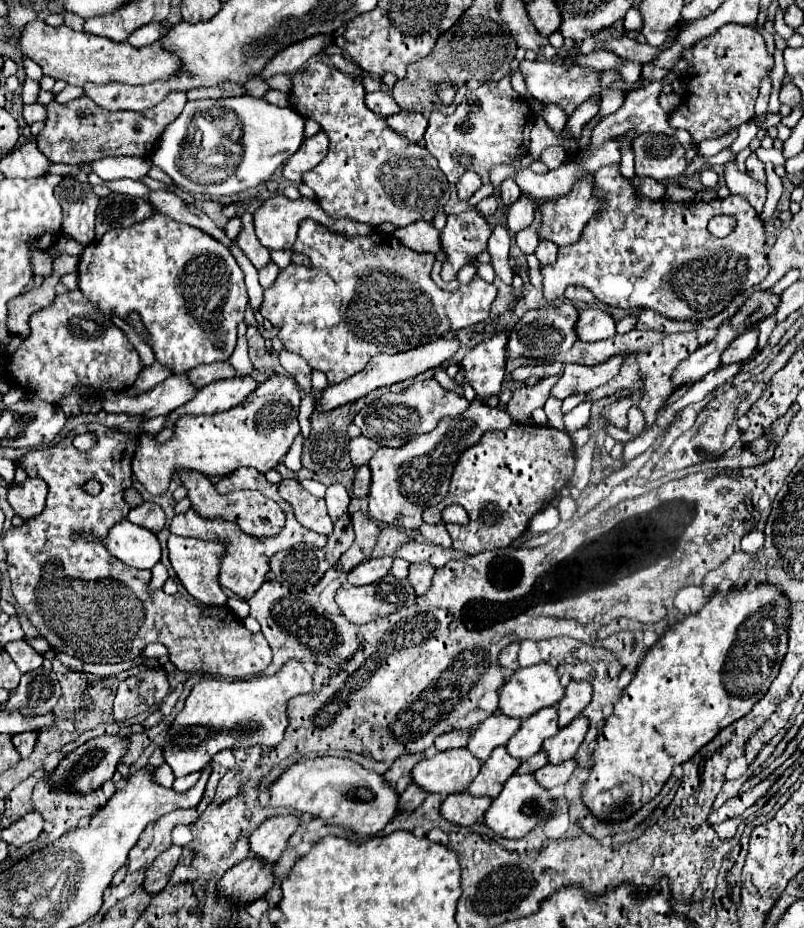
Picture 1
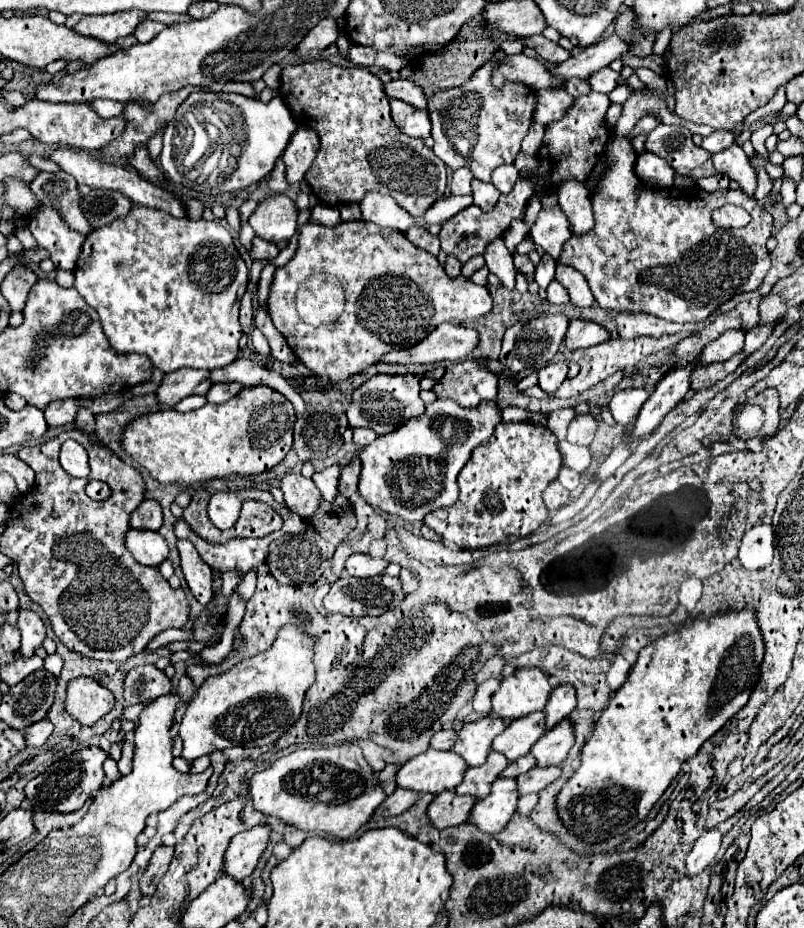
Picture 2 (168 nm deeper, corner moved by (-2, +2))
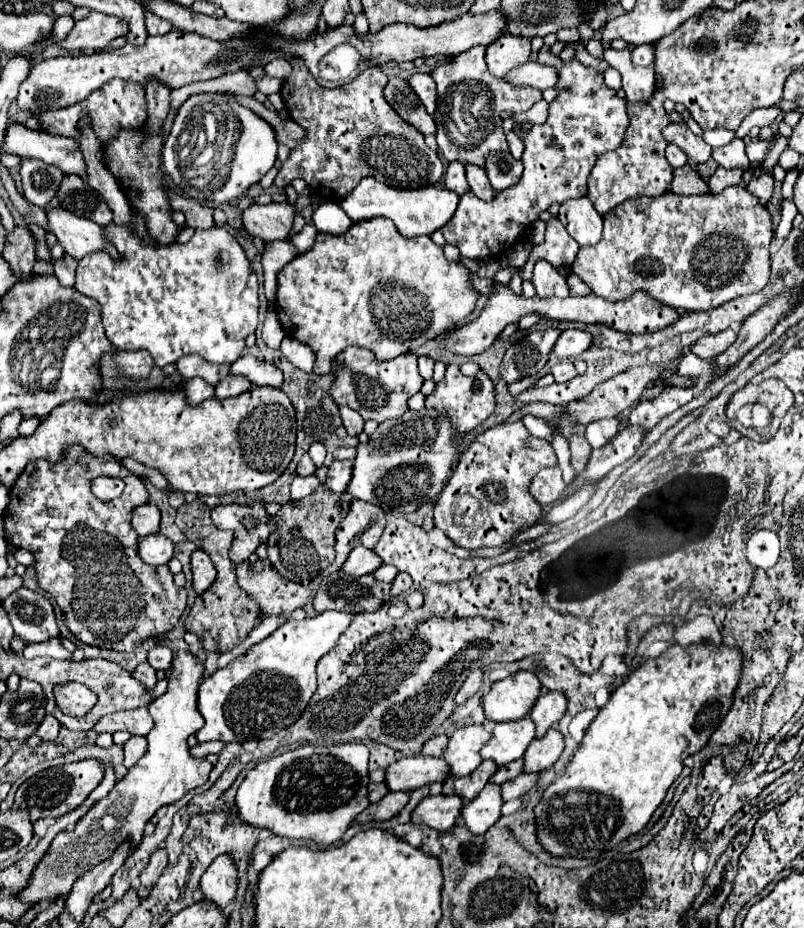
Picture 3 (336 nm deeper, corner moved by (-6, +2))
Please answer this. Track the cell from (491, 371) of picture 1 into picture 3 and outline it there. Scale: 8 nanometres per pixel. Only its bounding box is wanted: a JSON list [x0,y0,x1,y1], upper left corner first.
[425,364,495,436]

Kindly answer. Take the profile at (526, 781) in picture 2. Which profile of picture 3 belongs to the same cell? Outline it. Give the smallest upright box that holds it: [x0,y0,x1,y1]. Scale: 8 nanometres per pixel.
[501,774,537,802]

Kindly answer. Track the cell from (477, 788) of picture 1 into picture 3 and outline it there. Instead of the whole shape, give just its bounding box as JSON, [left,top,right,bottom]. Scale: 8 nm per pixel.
[443,760,497,800]

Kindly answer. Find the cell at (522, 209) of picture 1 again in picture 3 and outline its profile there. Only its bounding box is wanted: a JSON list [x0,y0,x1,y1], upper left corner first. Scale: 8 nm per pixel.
[507,130,523,160]

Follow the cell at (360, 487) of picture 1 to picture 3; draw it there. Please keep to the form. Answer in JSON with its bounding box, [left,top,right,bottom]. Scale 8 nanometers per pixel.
[325,460,353,494]

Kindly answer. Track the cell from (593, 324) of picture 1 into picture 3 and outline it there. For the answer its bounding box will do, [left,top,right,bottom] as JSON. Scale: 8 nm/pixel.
[553,330,591,358]

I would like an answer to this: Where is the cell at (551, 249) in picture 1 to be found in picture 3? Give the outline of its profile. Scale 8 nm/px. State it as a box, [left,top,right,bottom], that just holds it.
[533,260,569,296]

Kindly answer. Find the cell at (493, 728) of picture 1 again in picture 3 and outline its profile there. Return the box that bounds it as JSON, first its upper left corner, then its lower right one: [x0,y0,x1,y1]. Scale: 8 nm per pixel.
[443,726,491,776]

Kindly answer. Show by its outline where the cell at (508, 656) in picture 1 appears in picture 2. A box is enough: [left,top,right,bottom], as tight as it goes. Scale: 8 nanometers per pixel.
[475,656,505,684]

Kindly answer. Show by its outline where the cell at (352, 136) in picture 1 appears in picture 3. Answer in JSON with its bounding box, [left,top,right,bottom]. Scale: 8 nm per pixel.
[273,58,445,202]

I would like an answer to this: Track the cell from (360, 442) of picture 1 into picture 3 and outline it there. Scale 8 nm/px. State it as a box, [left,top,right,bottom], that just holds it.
[339,406,365,436]

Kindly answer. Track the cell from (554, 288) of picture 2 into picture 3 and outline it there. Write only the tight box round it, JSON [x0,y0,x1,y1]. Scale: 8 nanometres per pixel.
[567,184,771,310]

